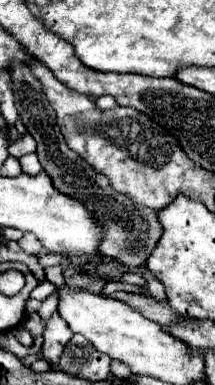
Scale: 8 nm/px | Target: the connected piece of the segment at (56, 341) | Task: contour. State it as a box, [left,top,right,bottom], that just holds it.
[40,313,72,369]

